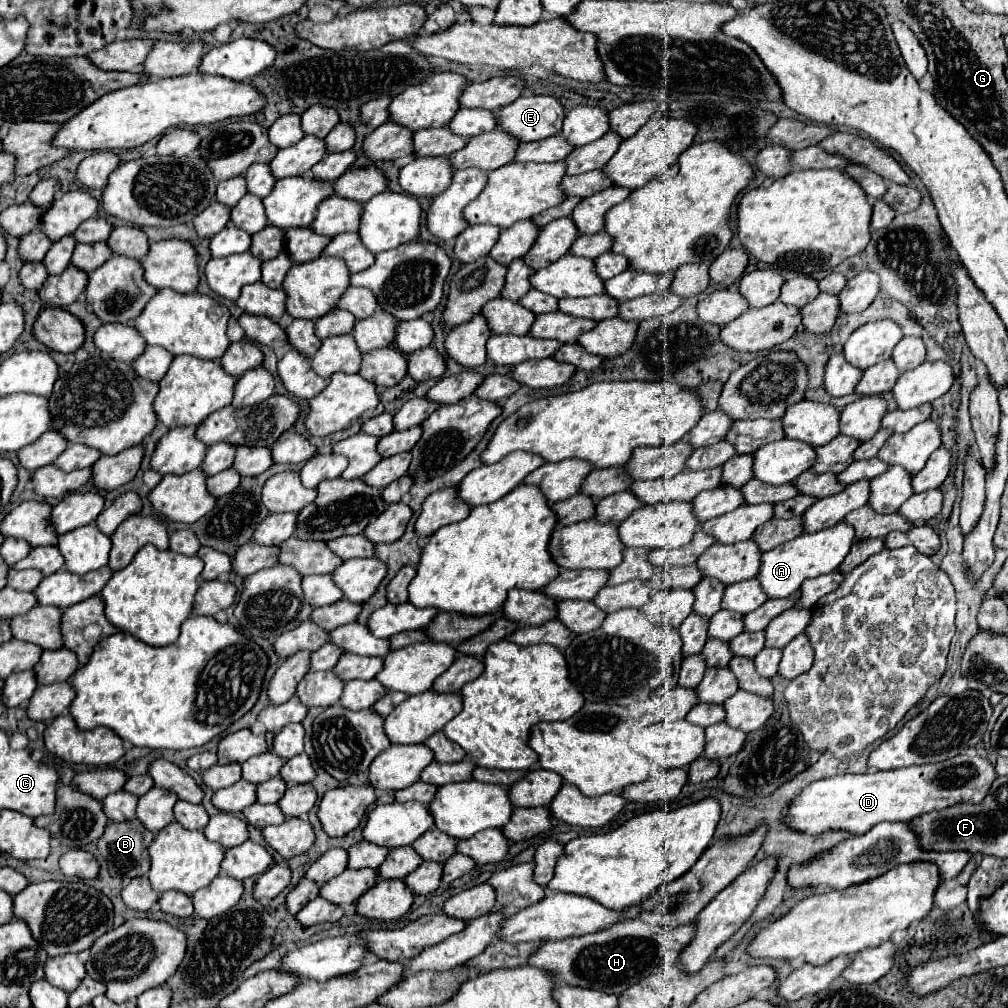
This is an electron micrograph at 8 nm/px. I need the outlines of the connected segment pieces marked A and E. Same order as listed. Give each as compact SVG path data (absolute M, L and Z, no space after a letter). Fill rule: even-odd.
M837 523L835 527L817 531L817 533L803 533L797 539L783 543L775 547L773 551L767 551L761 555L761 567L757 573L759 585L767 597L789 597L795 593L805 579L813 579L819 575L827 575L839 567L839 563L845 559L847 551L853 545L853 527L847 523Z
M547 95L519 97L495 113L499 127L519 141L539 141L557 135L563 117L565 109L561 103Z

